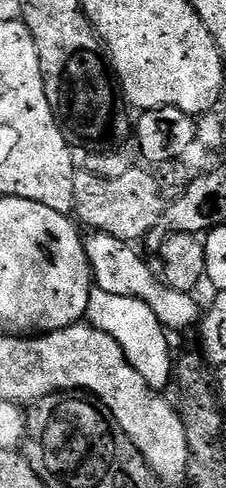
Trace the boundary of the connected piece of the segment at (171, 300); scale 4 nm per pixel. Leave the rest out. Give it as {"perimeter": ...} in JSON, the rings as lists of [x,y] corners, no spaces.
{"perimeter":[[[93,233],[90,238],[90,257],[92,259],[92,276],[95,285],[102,292],[111,292],[113,296],[130,296],[150,304],[164,325],[165,330],[188,330],[197,325],[202,318],[202,309],[191,294],[181,290],[173,290],[152,271],[152,266],[136,251],[137,247],[131,242],[123,242],[109,234]]]}

